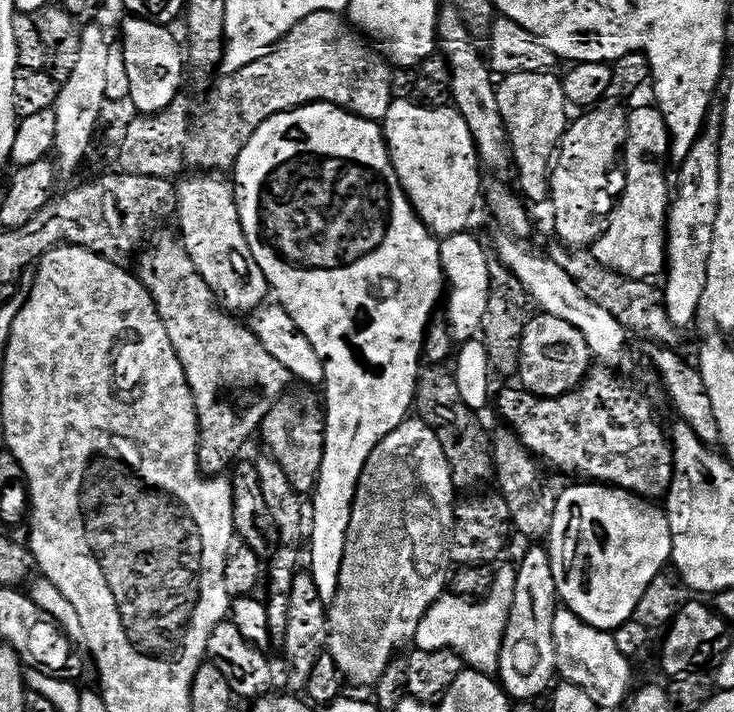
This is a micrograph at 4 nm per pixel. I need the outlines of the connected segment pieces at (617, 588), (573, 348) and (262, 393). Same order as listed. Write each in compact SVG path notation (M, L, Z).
M599 482L576 483L580 484L574 485L573 488L566 489L560 497L555 497L553 526L550 528L550 532L546 539L550 566L554 570L556 595L559 603L563 605L563 607L569 608L569 610L571 610L578 618L582 618L590 626L594 626L598 630L613 633L618 626L622 626L627 620L632 619L634 610L642 601L642 596L646 594L646 588L650 586L650 582L669 567L672 558L672 535L670 534L668 513L663 507L645 500L643 496L635 496L634 493L628 492L624 488L613 488L607 484L601 484Z
M536 314L529 319L520 339L520 366L518 380L521 380L523 391L532 392L536 396L565 396L580 387L590 369L594 357L590 346L586 346L586 338L570 326L570 322L562 322L562 318Z
M175 235L172 236L164 236L156 241L153 239L152 248L150 244L143 249L139 257L138 279L156 303L162 326L166 326L166 334L170 338L170 346L174 346L174 354L178 354L178 362L182 362L182 370L194 398L200 427L200 449L196 451L200 471L205 477L219 476L233 467L240 447L251 436L255 437L259 433L261 422L266 414L270 414L280 397L289 391L288 383L293 383L294 377L290 370L286 370L286 366L282 366L282 362L278 362L278 358L266 351L266 346L262 346L260 339L252 333L251 327L244 325L243 328L234 321L237 319L221 308L210 286L206 286L206 282L198 274L194 262L190 262L190 254L186 254L183 243Z

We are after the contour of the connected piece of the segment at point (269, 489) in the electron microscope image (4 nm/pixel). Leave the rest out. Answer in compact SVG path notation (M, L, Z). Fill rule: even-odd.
M264 454L261 460L255 461L258 470L258 486L262 486L262 498L266 498L266 506L270 510L272 527L278 533L278 540L288 548L277 547L271 553L270 559L266 564L266 588L268 584L269 596L266 597L268 605L268 621L270 622L270 634L273 641L283 641L286 634L286 624L289 617L288 595L294 586L294 578L298 574L296 568L296 548L306 540L306 500L301 493L294 490L290 478L282 466L270 454ZM272 560L272 561L271 561ZM269 562L269 564L268 564Z

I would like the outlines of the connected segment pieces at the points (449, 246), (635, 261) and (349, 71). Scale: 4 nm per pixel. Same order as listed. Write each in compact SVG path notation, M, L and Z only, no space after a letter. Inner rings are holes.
M465 230L446 236L440 240L440 262L444 267L446 281L446 319L452 331L453 341L475 340L481 335L488 303L492 297L492 274L490 259L484 254L484 248Z
M655 106L631 109L628 112L628 137L622 153L624 193L621 194L620 201L615 201L606 220L607 227L590 248L599 264L631 280L651 281L659 277L666 268L670 180L664 177L663 160L666 160L669 152L668 127L660 109Z
M315 12L310 14L310 18L302 18L302 22L289 30L275 48L257 56L237 72L224 74L213 86L204 109L197 116L191 116L190 101L177 98L161 112L136 118L140 120L134 121L120 140L119 171L131 176L163 180L179 177L183 168L192 168L188 170L199 170L204 174L227 173L227 168L228 171L235 169L236 159L242 154L246 142L254 138L254 130L258 130L262 122L274 114L289 112L291 108L300 108L303 104L333 104L367 120L383 122L393 102L392 75L389 61L343 15Z

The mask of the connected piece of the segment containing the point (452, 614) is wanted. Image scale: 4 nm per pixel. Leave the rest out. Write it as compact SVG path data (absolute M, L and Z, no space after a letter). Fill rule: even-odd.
M512 566L510 568L499 568L495 569L492 585L486 595L479 598L469 598L455 594L445 594L440 599L435 600L430 606L430 610L426 610L422 622L418 622L418 630L416 631L416 639L414 641L415 647L426 652L456 652L469 669L489 674L499 673L500 651L502 650L502 642L504 641L506 626L510 618L510 610L514 606L512 590L516 586L516 568Z

